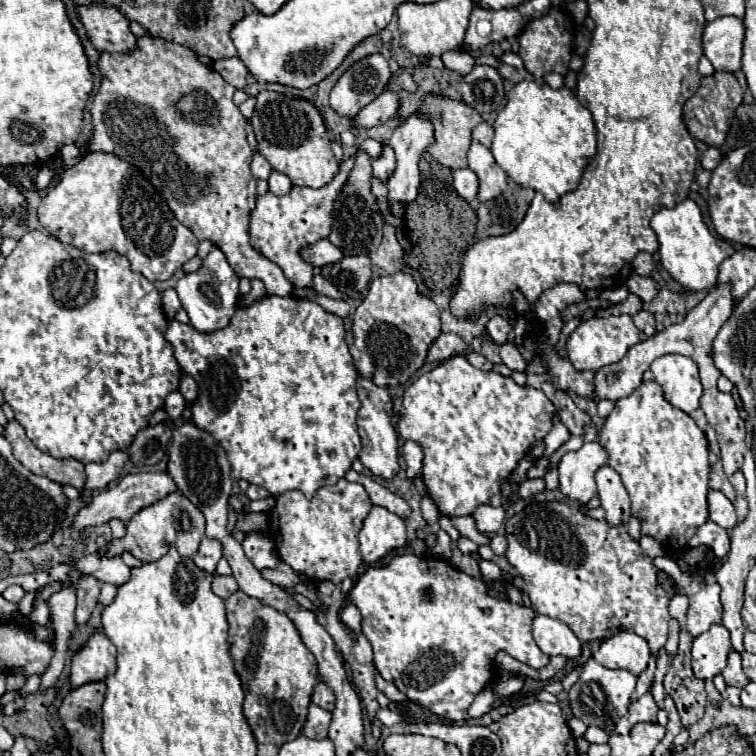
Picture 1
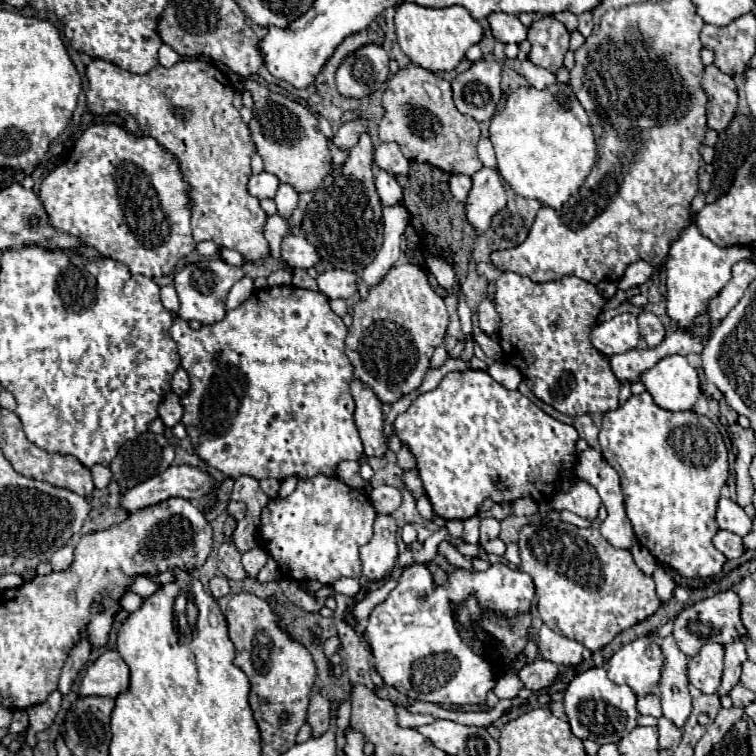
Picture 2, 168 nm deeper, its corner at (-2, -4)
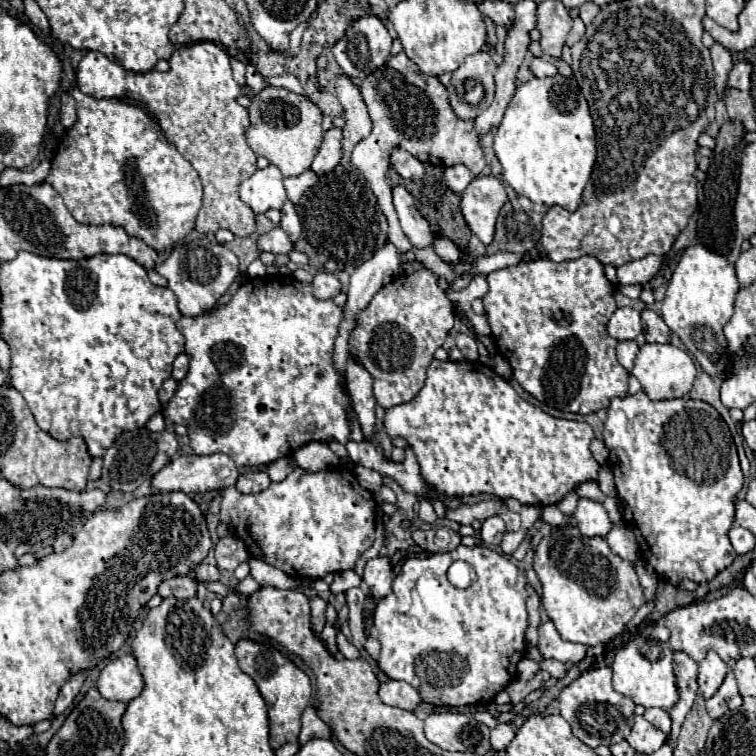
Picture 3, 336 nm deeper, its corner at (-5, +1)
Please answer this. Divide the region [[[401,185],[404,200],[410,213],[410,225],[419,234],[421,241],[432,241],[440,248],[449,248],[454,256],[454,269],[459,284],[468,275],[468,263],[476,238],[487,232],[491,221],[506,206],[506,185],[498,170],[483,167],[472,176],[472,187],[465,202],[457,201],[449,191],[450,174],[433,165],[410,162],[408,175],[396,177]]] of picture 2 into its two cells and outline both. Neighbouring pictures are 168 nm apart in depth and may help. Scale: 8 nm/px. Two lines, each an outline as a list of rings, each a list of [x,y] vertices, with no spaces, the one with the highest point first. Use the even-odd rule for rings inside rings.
[[[413,161],[410,162],[408,175],[396,179],[404,193],[402,202],[410,213],[410,225],[419,234],[421,241],[432,241],[434,245],[449,248],[453,252],[456,278],[459,284],[463,284],[478,233],[467,222],[464,202],[457,201],[449,191],[450,174],[433,165]]]
[[[484,166],[473,174],[471,191],[464,205],[467,222],[482,236],[494,215],[506,206],[506,185],[498,170]]]

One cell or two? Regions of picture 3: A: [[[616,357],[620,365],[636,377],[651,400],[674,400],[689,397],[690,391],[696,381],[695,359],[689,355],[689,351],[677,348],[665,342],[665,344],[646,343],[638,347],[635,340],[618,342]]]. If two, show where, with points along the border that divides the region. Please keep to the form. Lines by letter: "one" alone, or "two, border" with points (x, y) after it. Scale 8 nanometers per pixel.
A: two, border (639, 348), (634, 360), (631, 371)

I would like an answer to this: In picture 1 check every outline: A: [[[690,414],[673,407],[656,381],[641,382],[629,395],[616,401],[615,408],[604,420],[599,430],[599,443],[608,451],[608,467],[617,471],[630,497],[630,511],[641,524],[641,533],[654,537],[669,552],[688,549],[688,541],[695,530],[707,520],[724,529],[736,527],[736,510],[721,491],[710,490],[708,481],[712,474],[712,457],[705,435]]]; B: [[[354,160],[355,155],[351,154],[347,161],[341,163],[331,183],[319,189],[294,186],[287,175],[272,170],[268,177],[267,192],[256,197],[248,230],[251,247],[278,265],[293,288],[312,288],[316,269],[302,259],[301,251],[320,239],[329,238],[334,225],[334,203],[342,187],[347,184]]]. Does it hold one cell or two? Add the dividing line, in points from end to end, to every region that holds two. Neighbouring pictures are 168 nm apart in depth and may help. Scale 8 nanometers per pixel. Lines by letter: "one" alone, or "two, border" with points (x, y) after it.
A: two, border (710, 490), (706, 495), (708, 519)
B: two, border (294, 186), (282, 194), (275, 194), (271, 190), (267, 190)

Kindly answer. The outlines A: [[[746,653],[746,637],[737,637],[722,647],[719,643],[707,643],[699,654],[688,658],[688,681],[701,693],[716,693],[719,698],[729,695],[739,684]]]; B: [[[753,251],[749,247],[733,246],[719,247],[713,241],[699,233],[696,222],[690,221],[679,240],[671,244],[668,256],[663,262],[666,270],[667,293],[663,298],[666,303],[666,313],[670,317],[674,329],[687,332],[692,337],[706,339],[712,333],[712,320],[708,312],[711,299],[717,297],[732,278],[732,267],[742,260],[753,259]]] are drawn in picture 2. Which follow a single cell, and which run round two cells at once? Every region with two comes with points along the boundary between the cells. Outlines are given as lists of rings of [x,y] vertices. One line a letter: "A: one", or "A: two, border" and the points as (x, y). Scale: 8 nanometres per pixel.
A: two, border (724, 647), (720, 684), (716, 692)
B: one

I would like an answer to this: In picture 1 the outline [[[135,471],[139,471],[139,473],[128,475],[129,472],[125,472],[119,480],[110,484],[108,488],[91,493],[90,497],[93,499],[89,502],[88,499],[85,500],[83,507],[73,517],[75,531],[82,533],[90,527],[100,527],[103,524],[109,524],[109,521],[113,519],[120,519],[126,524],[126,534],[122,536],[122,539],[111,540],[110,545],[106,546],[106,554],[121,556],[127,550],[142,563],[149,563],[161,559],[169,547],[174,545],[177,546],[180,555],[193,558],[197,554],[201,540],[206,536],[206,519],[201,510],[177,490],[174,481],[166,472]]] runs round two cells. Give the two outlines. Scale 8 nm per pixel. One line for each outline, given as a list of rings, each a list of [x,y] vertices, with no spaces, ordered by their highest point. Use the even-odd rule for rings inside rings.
[[[135,471],[139,471],[139,473],[128,475],[129,472],[125,472],[124,475],[120,476],[119,480],[114,482],[114,484],[110,484],[108,488],[91,493],[90,497],[93,497],[93,499],[89,502],[88,499],[85,500],[83,507],[73,517],[73,527],[75,527],[77,533],[82,533],[90,527],[100,527],[103,524],[109,524],[109,521],[113,519],[120,519],[125,524],[129,523],[131,518],[141,509],[157,503],[160,499],[167,497],[169,493],[177,490],[174,481],[166,472]]]
[[[175,490],[164,499],[136,513],[129,523],[126,523],[126,534],[122,539],[111,540],[110,545],[106,546],[106,554],[121,556],[127,550],[142,563],[149,563],[161,559],[169,547],[174,545],[180,555],[193,558],[205,536],[206,519],[203,513],[179,490]]]

